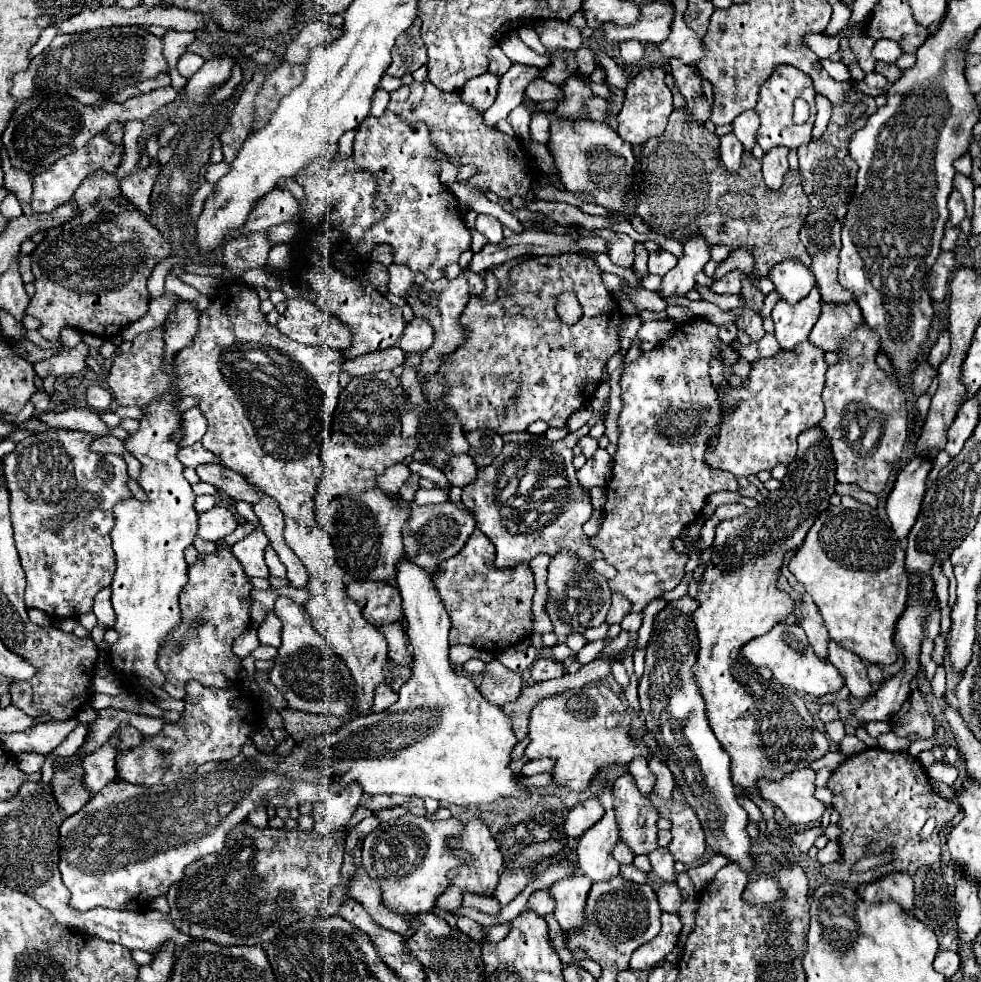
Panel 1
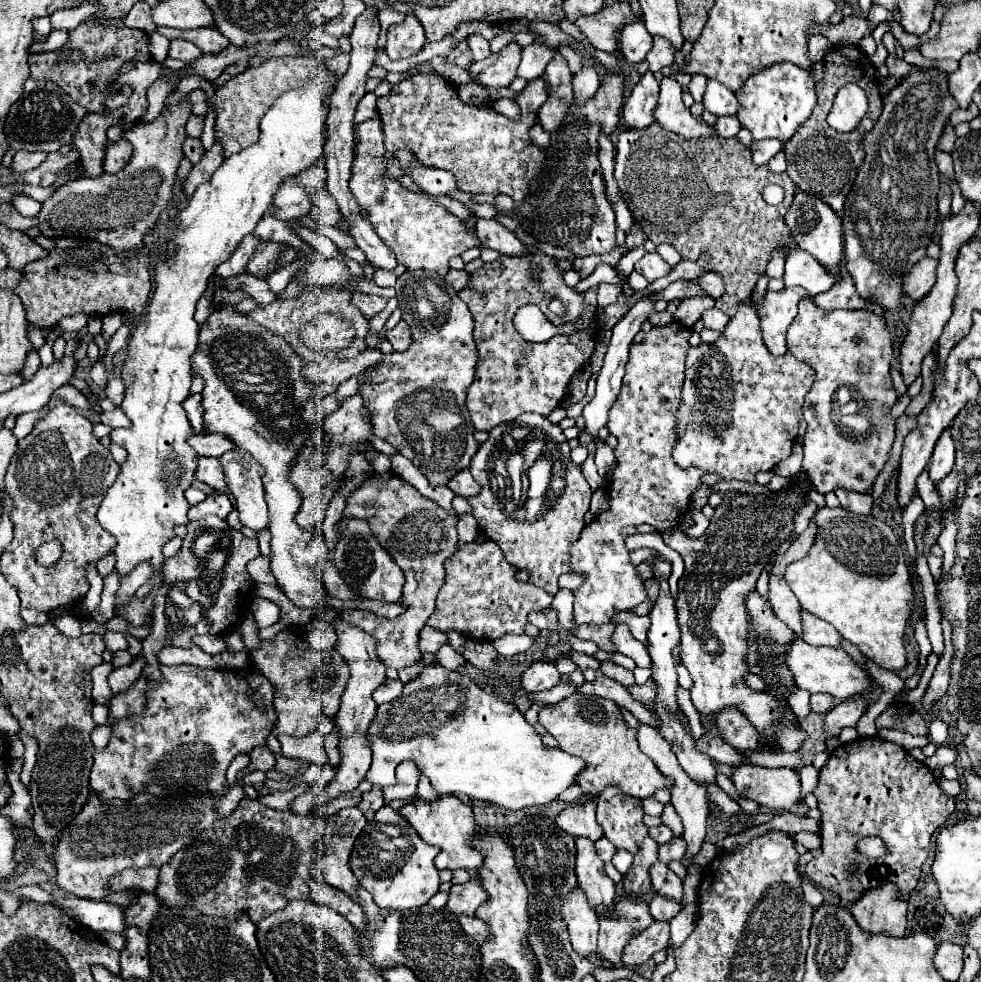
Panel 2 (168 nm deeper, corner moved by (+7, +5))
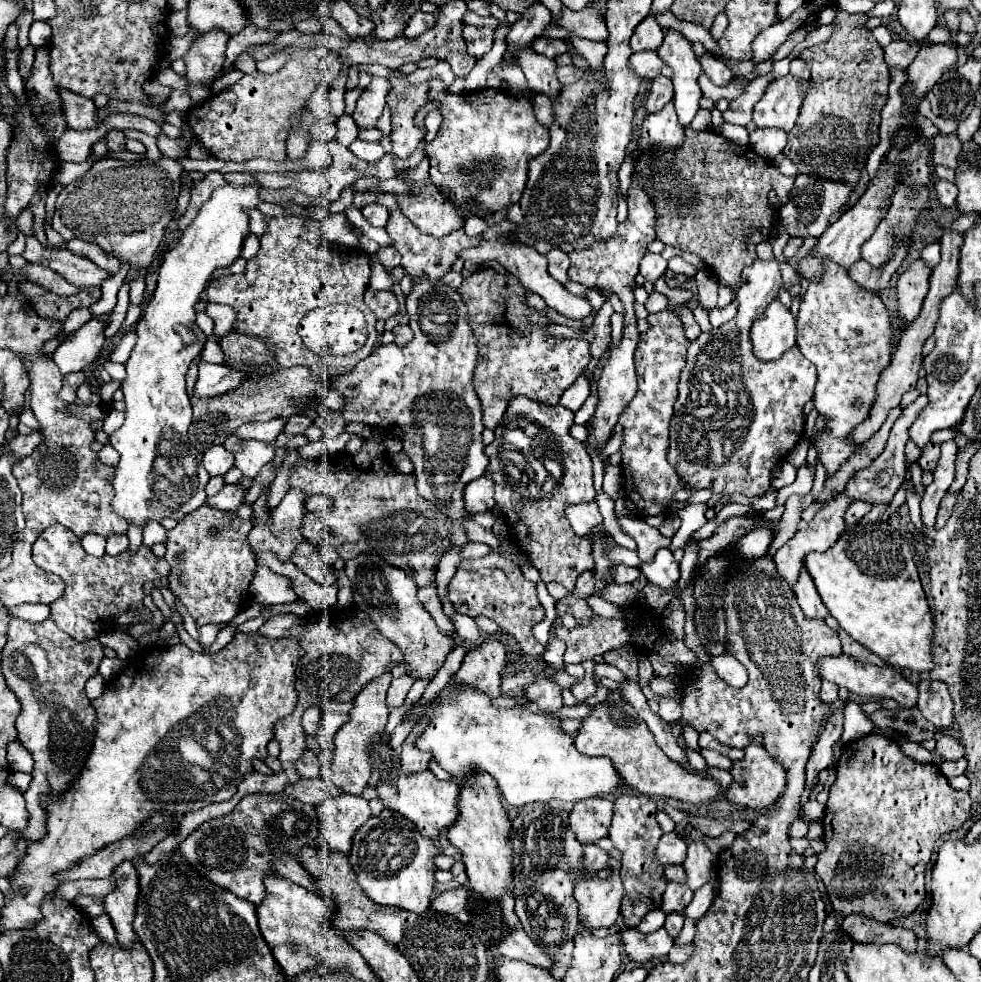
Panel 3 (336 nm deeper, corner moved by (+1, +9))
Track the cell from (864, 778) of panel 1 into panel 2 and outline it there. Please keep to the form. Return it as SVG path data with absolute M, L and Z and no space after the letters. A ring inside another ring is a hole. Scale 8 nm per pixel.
M859 737L851 743L839 745L819 775L819 785L813 793L819 801L821 811L821 857L815 857L807 863L805 873L811 881L821 885L823 889L833 891L839 895L843 907L849 907L857 899L861 899L869 889L881 887L885 883L895 883L899 891L899 899L907 899L909 893L915 889L921 877L921 865L929 857L931 835L939 829L941 823L949 819L955 811L955 797L949 797L937 785L933 773L925 767L925 763L917 761L909 755L903 747L883 741L881 737ZM863 837L881 837L887 853L879 859L859 857L857 843Z

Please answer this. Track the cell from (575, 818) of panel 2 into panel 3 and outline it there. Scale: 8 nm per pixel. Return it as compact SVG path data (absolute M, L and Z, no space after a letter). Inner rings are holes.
M593 797L575 803L573 811L569 813L569 827L583 845L597 843L599 839L607 837L607 831L611 827L611 815L613 815L613 801Z

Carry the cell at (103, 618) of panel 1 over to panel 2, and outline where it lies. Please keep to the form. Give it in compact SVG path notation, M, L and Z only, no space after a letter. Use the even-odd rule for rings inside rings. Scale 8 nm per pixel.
M113 551L109 555L105 555L103 559L97 561L97 569L101 573L101 577L107 577L113 569L115 569L115 557L113 557Z

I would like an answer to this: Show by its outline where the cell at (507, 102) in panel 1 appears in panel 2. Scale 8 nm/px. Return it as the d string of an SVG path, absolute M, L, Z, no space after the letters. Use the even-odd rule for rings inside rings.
M539 43L523 47L523 57L521 57L521 65L517 69L517 75L525 77L525 79L531 77L531 81L541 77L547 63L555 57L555 51L557 51L557 47L539 45Z

